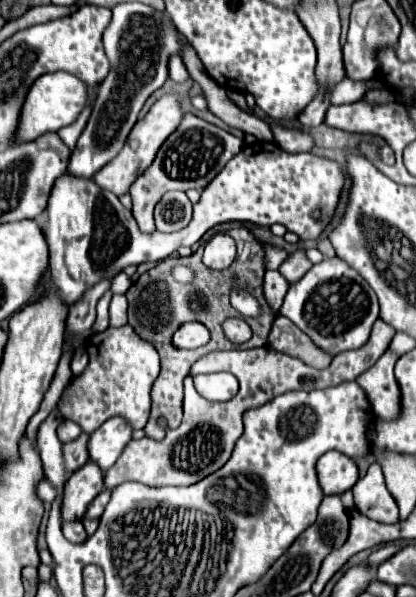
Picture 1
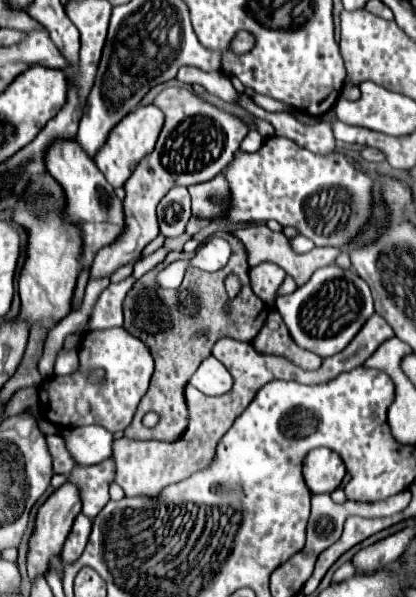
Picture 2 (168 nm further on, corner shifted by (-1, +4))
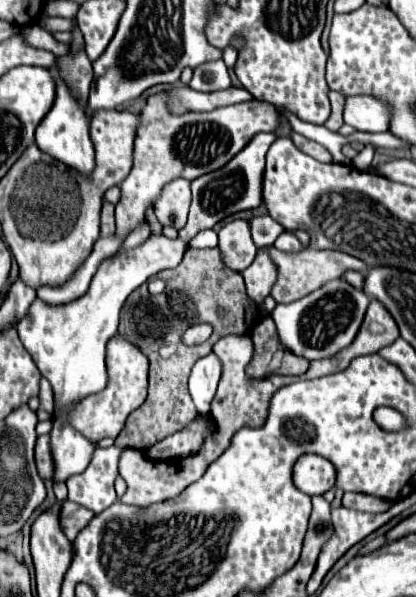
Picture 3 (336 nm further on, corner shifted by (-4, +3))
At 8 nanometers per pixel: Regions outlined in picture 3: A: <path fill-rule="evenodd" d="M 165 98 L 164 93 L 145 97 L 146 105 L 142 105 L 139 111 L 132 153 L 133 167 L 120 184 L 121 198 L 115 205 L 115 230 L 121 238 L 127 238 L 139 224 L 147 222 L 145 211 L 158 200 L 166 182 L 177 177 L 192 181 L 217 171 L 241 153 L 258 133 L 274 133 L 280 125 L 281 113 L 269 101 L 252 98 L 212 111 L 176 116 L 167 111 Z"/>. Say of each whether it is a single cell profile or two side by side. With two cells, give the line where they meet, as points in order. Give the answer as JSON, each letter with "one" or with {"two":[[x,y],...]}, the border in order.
{"A":"one"}

